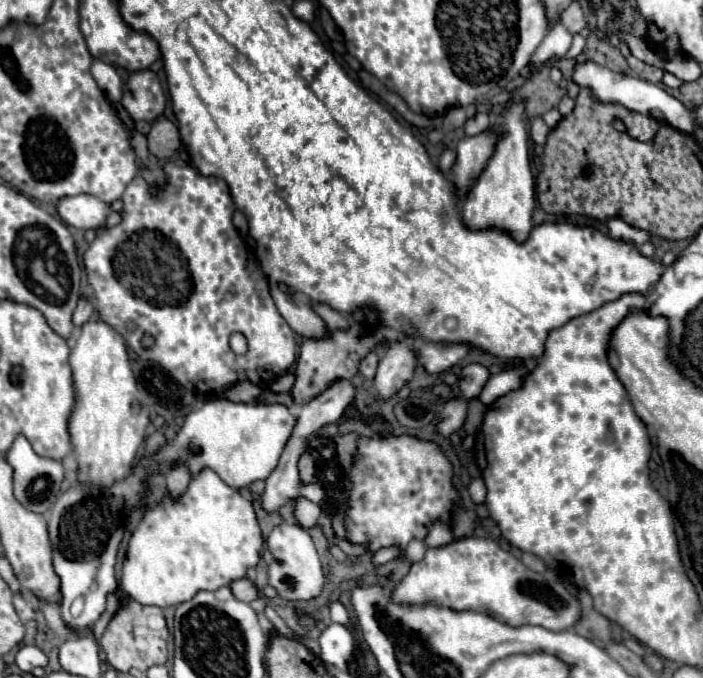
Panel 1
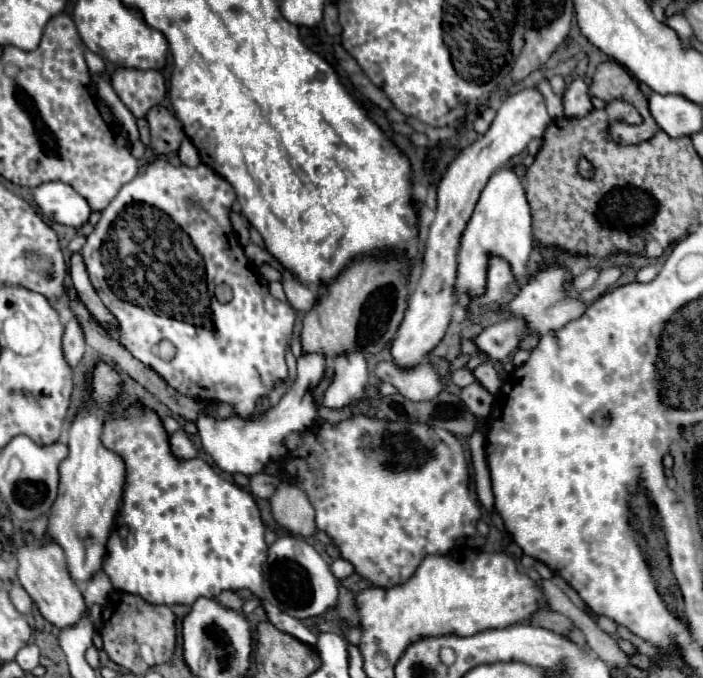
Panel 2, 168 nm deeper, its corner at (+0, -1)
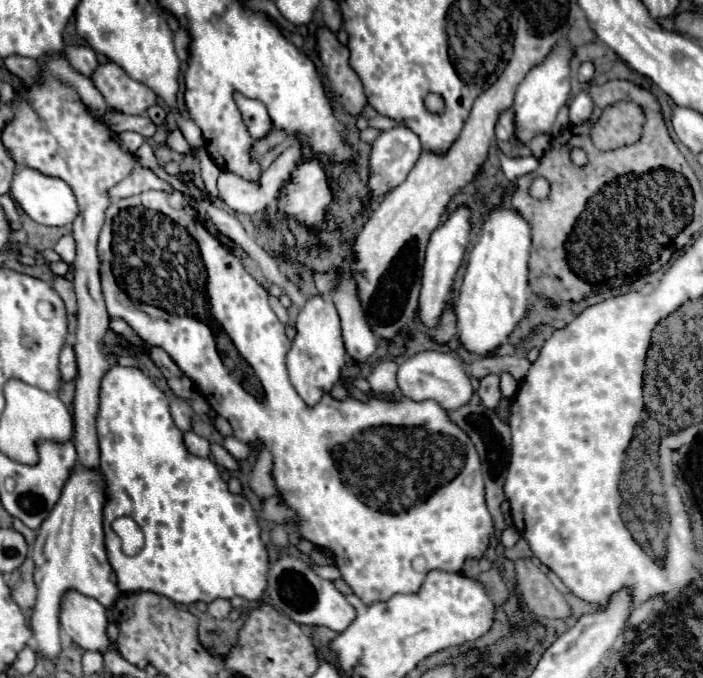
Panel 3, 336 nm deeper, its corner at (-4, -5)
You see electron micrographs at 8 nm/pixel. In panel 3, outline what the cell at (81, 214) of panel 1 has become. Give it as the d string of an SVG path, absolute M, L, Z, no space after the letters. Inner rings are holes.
M23 168L13 184L11 184L11 196L21 204L21 208L39 224L45 226L67 226L73 224L73 220L77 218L79 206L77 206L77 198L73 194L73 190L59 178L51 178L51 176L43 176L37 170L31 168Z

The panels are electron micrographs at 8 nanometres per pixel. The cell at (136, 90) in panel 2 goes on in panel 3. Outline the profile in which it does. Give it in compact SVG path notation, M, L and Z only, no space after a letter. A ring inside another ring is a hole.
M113 62L101 64L93 76L93 84L101 90L105 102L125 114L145 114L155 102L157 94L141 82L131 80L125 70Z

